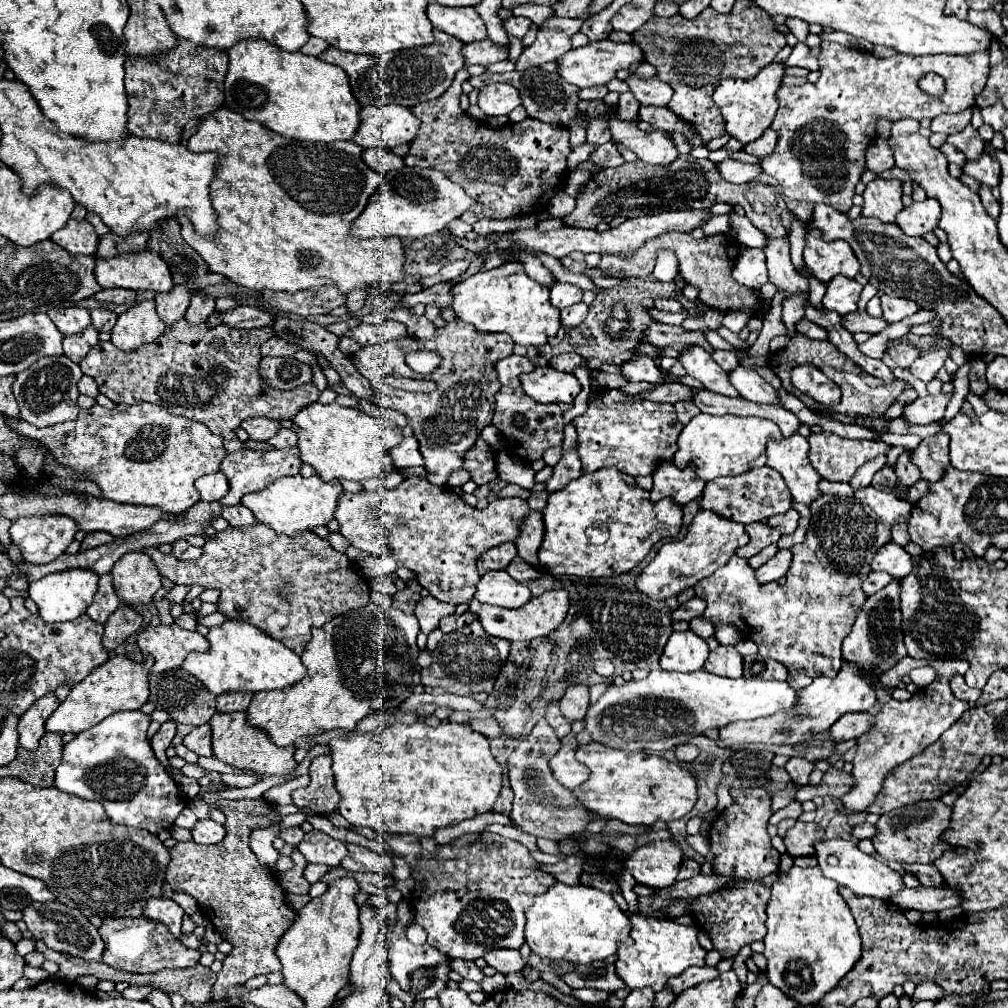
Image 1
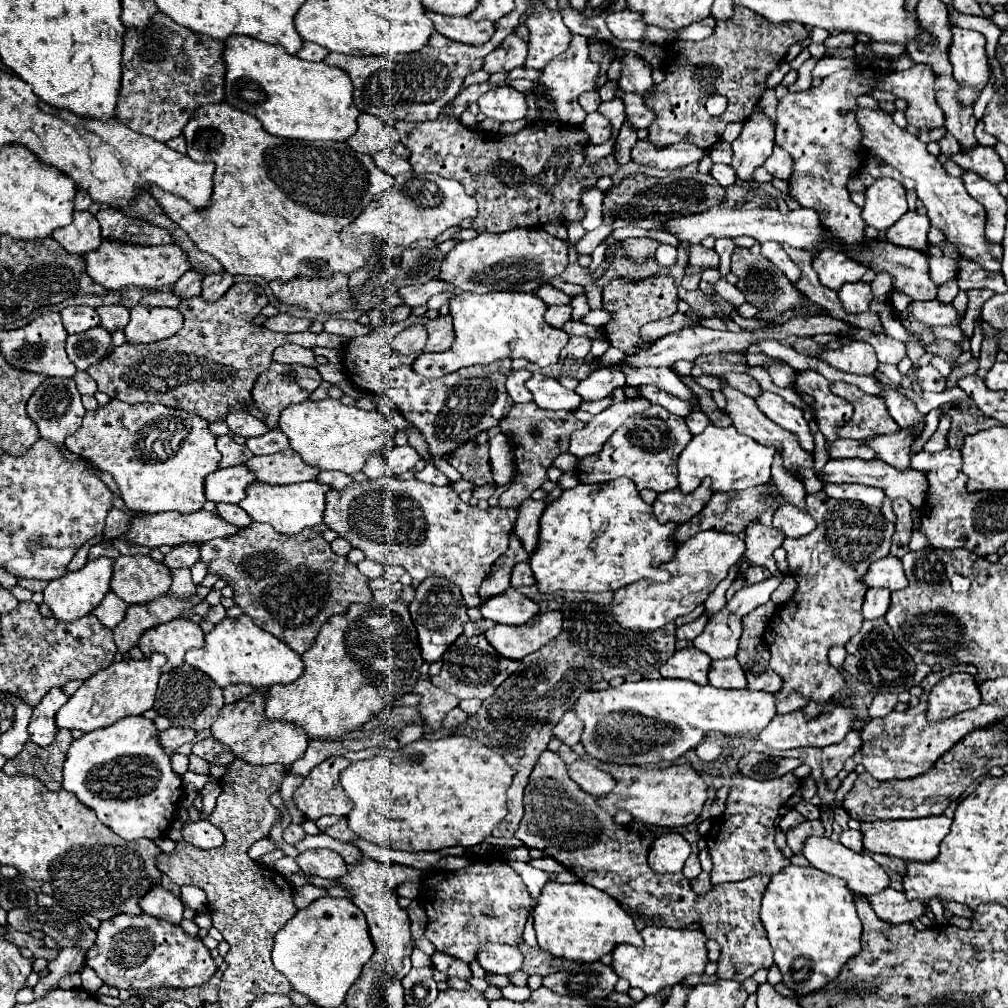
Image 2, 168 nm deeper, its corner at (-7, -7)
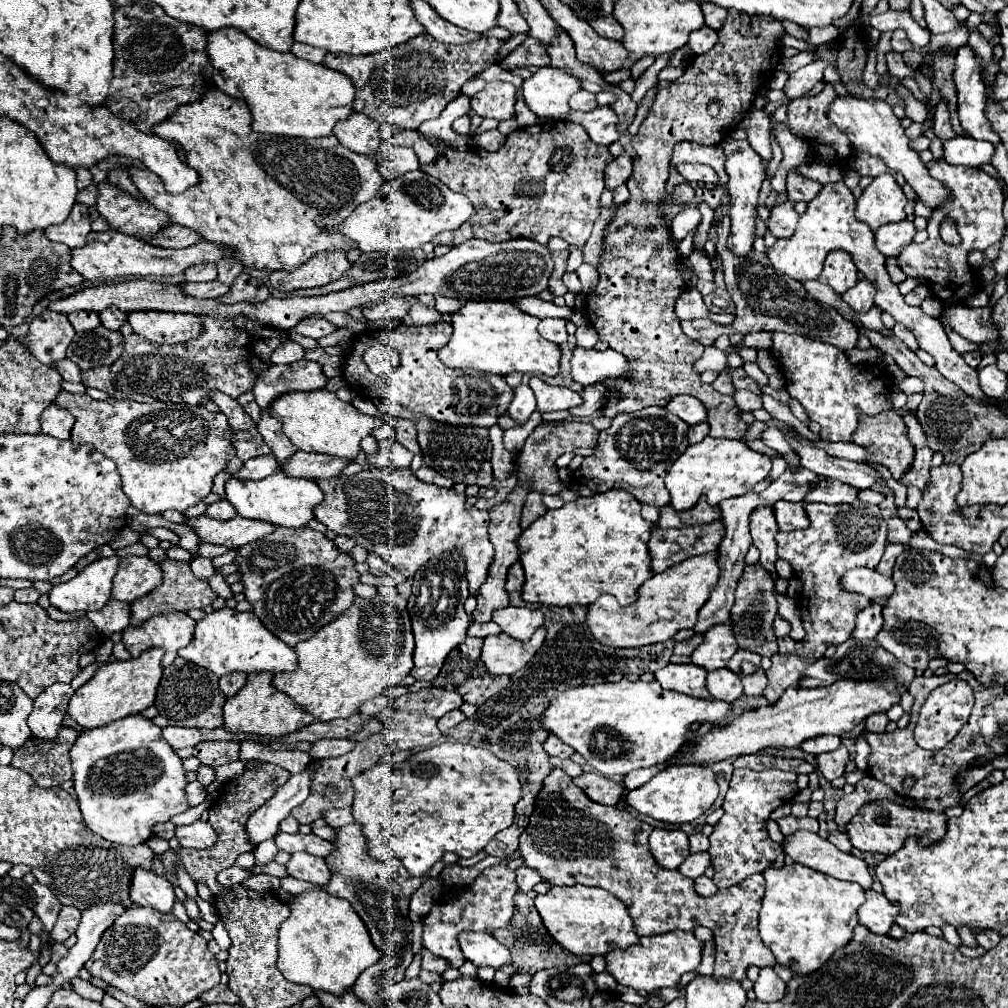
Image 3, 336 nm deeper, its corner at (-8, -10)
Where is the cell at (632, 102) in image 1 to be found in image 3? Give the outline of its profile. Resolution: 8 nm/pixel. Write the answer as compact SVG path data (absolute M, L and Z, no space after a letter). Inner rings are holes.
M623 153L623 155L615 157L605 169L605 187L609 191L613 191L615 187L623 185L629 179L631 171L633 171L633 159L631 159L629 153Z

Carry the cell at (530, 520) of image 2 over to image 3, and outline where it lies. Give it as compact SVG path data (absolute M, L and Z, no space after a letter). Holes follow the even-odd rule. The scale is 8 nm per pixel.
M531 491L527 497L525 497L525 505L523 505L523 513L521 513L521 529L529 527L539 515L543 515L547 509L541 501L541 493L537 491Z

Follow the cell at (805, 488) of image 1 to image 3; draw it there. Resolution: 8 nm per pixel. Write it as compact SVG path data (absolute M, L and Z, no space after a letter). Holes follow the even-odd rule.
M755 421L753 425L749 425L749 429L745 431L743 441L753 441L753 439L763 439L763 431L767 429L767 423L763 421Z

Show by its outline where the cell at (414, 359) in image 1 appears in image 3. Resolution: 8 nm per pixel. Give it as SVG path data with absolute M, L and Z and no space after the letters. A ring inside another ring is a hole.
M467 301L453 313L451 323L455 333L439 351L439 359L447 367L469 367L497 375L519 371L553 377L559 373L561 347L545 341L537 331L539 319L521 311L513 301Z

